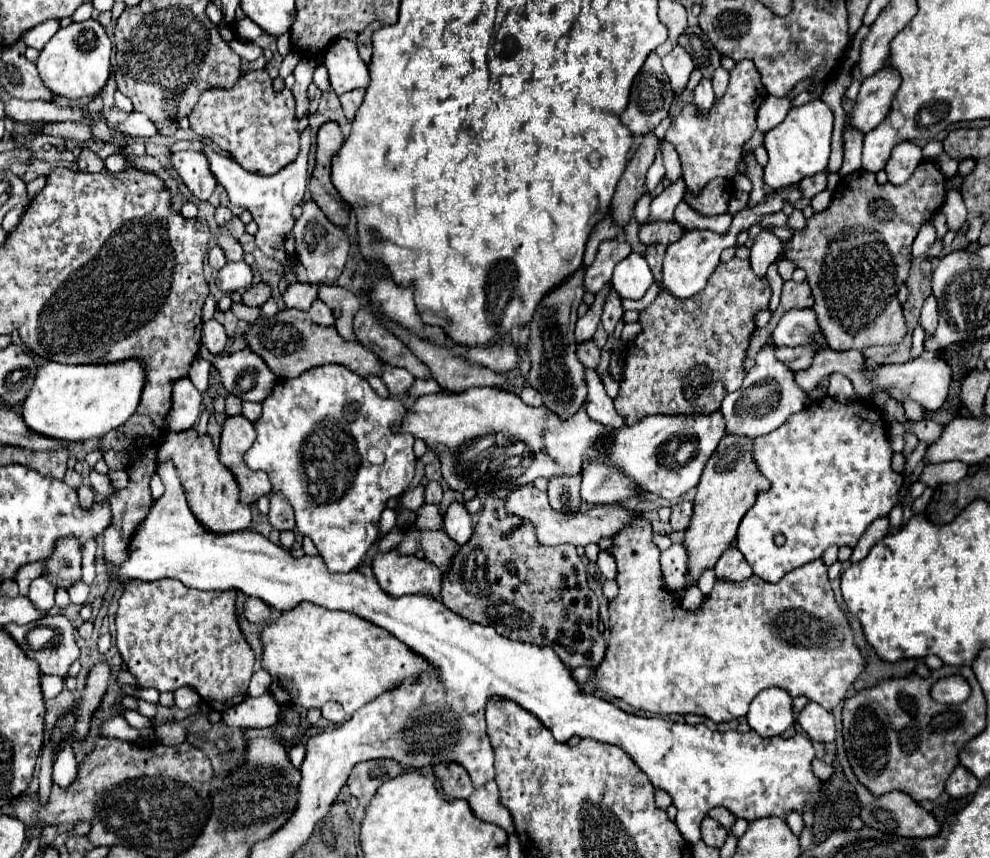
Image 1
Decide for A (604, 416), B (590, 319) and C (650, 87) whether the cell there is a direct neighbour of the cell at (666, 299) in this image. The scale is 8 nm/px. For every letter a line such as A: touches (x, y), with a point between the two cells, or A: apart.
A: touches (618, 412)
B: apart
C: apart

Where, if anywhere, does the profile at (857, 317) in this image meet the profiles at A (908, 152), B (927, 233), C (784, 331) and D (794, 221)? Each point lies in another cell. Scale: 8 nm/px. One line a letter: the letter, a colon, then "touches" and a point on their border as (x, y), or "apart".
A: touches (909, 177)
B: touches (916, 236)
C: touches (820, 326)
D: touches (802, 229)

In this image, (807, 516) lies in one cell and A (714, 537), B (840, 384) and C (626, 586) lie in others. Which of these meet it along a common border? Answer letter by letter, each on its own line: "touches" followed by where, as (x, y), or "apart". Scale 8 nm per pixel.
A: touches (757, 493)
B: touches (840, 400)
C: touches (785, 573)

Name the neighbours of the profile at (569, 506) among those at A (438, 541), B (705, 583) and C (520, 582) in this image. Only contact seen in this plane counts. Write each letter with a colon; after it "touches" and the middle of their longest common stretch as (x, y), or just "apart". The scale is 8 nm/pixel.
A: apart
B: apart
C: apart

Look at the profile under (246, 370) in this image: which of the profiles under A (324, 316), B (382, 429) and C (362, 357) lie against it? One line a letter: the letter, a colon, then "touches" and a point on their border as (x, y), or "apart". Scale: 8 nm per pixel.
A: apart
B: touches (269, 391)
C: touches (263, 361)

